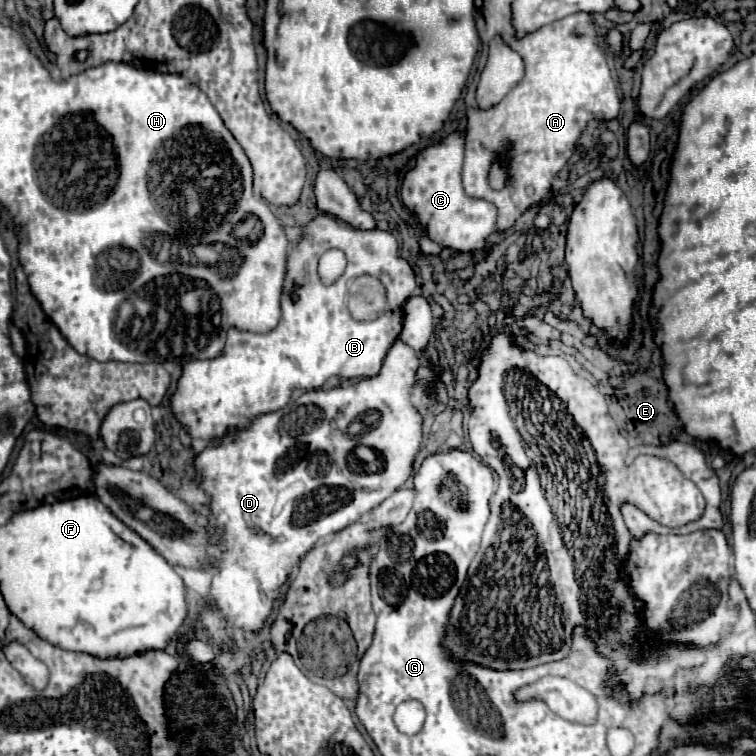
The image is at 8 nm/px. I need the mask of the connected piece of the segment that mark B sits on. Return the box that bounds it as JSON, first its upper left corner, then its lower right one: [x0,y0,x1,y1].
[172,214,416,442]

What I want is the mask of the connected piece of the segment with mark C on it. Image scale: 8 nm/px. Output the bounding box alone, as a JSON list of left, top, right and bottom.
[402,132,498,252]

